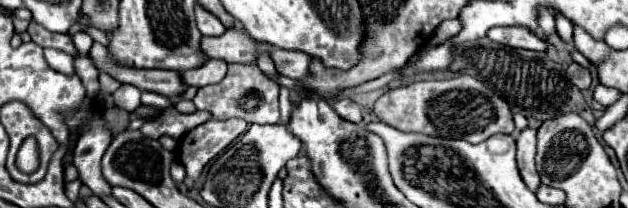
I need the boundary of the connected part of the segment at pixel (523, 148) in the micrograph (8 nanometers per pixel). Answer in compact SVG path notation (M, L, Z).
M526 129L516 139L518 145L518 169L522 175L522 181L530 191L536 191L540 187L540 175L534 167L534 155L536 155L536 131Z

